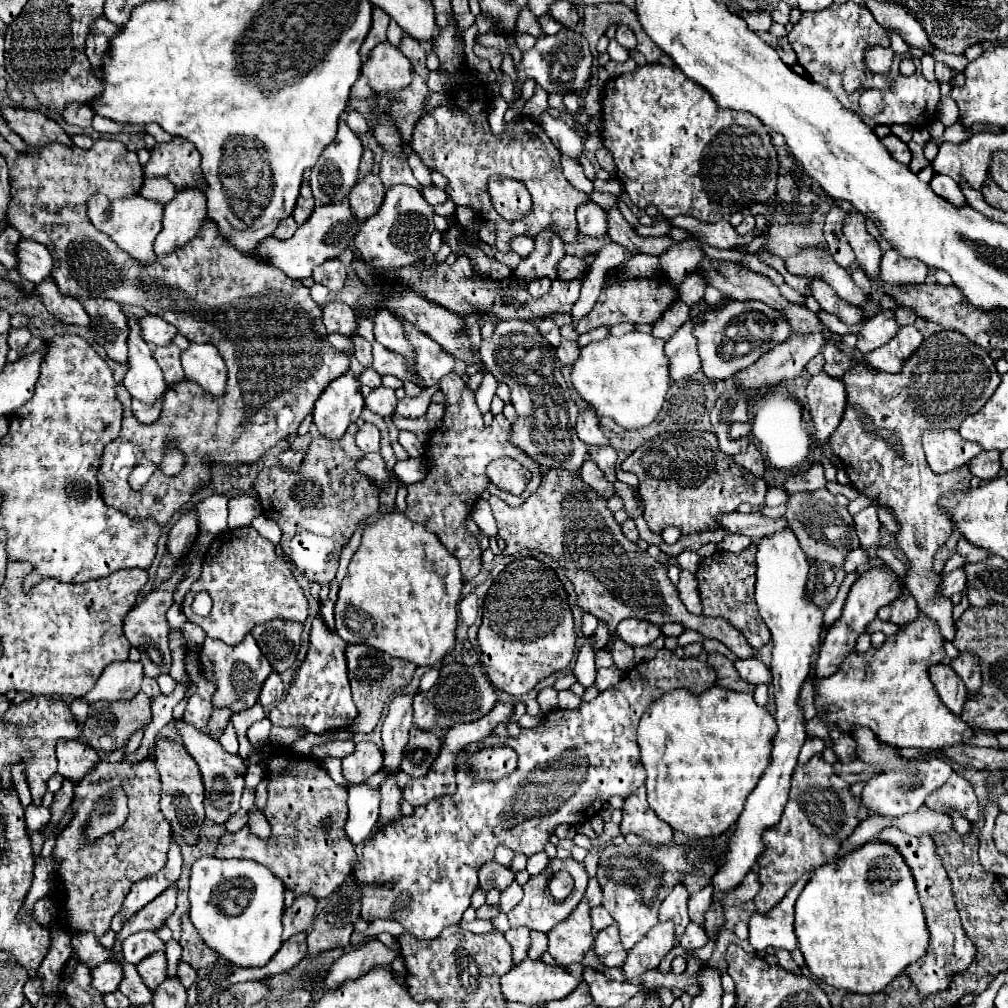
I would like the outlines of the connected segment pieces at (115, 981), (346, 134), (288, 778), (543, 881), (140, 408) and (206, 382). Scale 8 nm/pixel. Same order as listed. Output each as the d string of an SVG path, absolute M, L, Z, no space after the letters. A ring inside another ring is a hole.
M108 960L92 968L92 984L100 994L116 992L120 980L122 980L122 966L116 962Z
M340 122L338 124L338 134L336 134L334 142L328 144L328 148L324 148L320 160L312 168L310 186L312 186L312 194L316 198L316 204L342 202L348 196L350 188L358 180L358 162L360 162L360 156L362 156L362 144L360 144L358 136L348 128L346 122Z
M272 756L264 762L264 766L270 772L270 784L268 784L268 800L266 806L262 810L262 814L266 816L272 834L268 838L258 838L250 832L250 828L242 828L236 834L224 832L218 840L216 846L216 854L220 860L222 858L238 858L238 860L254 860L266 868L270 868L270 872L274 872L274 876L280 876L282 884L286 890L294 892L294 896L302 896L302 894L310 894L316 900L320 898L328 898L340 884L346 882L346 878L352 874L354 864L356 864L356 852L354 852L354 844L350 842L350 838L344 832L344 824L346 824L346 798L348 792L346 788L338 786L326 770L320 768L320 764L314 764L314 760L308 758L296 758L296 756ZM332 816L332 830L324 832L322 818Z
M566 858L566 860L550 860L550 864L536 876L530 876L530 880L524 884L524 898L522 902L512 910L508 912L508 920L510 920L510 926L514 928L520 928L520 926L526 926L528 930L538 930L538 932L544 932L548 934L558 922L566 920L570 916L570 912L578 906L578 902L582 900L584 892L586 892L586 886L588 886L588 874L584 870L584 866L580 862L576 862L574 858ZM558 870L568 870L572 874L572 878L576 880L576 888L574 892L564 900L564 902L558 902L552 898L552 894L548 892L548 880L558 872Z
M132 400L132 412L134 416L144 422L144 424L152 424L154 420L158 420L158 414L162 412L162 400L156 404L156 406L148 406L140 400Z
M190 344L182 352L186 378L198 382L208 394L222 396L226 388L226 366L212 344Z

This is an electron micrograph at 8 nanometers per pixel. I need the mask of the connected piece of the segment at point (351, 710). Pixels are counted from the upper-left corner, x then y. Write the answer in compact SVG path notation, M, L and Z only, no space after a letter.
M316 616L312 630L310 630L310 648L300 664L294 680L290 682L288 694L282 702L274 706L270 712L270 722L284 728L298 728L304 734L324 734L348 728L354 718L358 716L356 704L352 702L350 694L350 682L348 682L348 670L346 670L346 656L344 656L346 642L336 636L336 632L330 632L322 618Z

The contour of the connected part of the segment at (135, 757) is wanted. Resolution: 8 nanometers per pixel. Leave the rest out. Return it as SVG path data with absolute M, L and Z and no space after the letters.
M177 683L176 690L170 696L162 696L160 694L156 698L152 698L152 724L144 730L144 738L140 742L140 748L136 752L132 752L132 754L126 754L124 760L138 764L138 762L148 758L148 754L150 754L150 750L154 746L154 738L172 720L174 706L184 698L184 690L182 688L186 688L184 684Z

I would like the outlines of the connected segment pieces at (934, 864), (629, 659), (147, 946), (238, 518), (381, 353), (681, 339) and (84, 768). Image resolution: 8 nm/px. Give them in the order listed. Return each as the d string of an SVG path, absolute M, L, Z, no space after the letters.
M898 828L882 830L878 836L874 836L874 840L890 842L890 846L894 846L894 848L898 848L898 852L902 852L902 858L906 858L906 864L910 864L910 872L916 880L918 896L924 906L926 926L930 932L930 950L926 950L926 956L922 956L922 960L916 960L914 964L910 964L910 968L906 968L906 972L912 978L912 982L916 984L920 996L946 990L950 986L952 976L970 966L976 950L974 950L974 944L970 942L970 938L966 936L966 932L962 930L960 916L958 916L954 896L952 896L952 888L950 888L950 880L936 854L936 844L928 834L910 836Z
M614 634L614 638L610 636L610 644L612 644L612 658L614 658L616 666L622 672L630 670L634 666L634 650L628 644L624 644L616 634Z
M138 932L128 936L122 942L122 952L124 952L124 960L130 964L138 964L142 958L164 950L164 942L156 936L156 932Z
M240 494L236 498L230 498L228 508L230 508L230 518L228 518L228 526L230 528L248 526L252 522L252 518L262 514L258 498L256 496L248 496L248 494Z
M372 342L372 354L374 354L372 368L374 368L380 376L392 374L392 376L400 378L402 382L412 382L412 384L424 388L424 384L418 384L418 374L412 372L412 370L408 370L408 364L406 364L406 360L404 360L400 354L388 350L388 348L382 346L380 342Z
M688 320L664 346L664 352L670 360L670 382L678 382L700 370L700 356L696 350L692 328L694 320Z
M60 740L56 744L58 774L72 784L80 782L100 758L100 754L80 740Z

